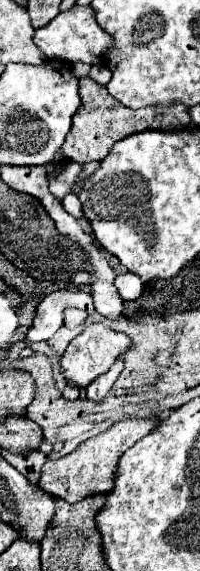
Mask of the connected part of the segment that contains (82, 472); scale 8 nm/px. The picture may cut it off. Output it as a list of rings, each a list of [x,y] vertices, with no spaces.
[[[156,418],[120,420],[120,422],[112,424],[108,430],[100,432],[98,436],[82,442],[74,452],[66,454],[62,458],[56,458],[56,460],[48,460],[42,466],[42,478],[40,478],[42,490],[50,496],[66,498],[68,502],[78,502],[78,500],[86,498],[86,494],[110,492],[114,486],[114,478],[118,474],[118,458],[130,446],[134,446],[140,438],[148,436],[156,424],[158,424]]]

